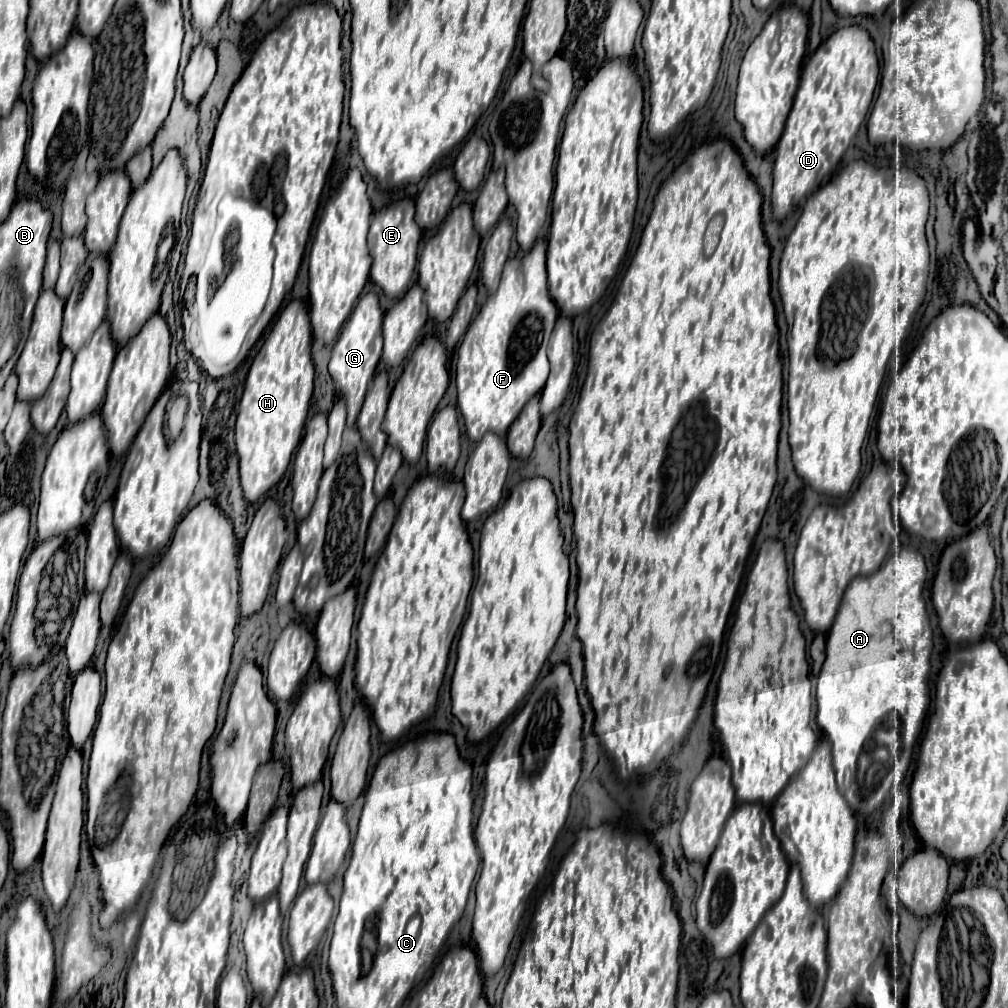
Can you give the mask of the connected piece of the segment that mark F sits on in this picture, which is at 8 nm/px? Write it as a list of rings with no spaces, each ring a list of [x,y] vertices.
[[[538,239],[532,251],[524,259],[510,257],[506,261],[498,291],[488,297],[488,301],[484,303],[478,317],[468,327],[458,347],[458,371],[456,371],[458,411],[464,417],[466,431],[472,441],[480,441],[486,433],[496,433],[504,437],[510,423],[514,421],[514,417],[518,417],[526,401],[530,401],[534,393],[542,391],[542,385],[546,385],[546,377],[550,373],[546,349],[556,319],[558,319],[558,309],[550,299],[548,279],[546,279],[546,241]]]

